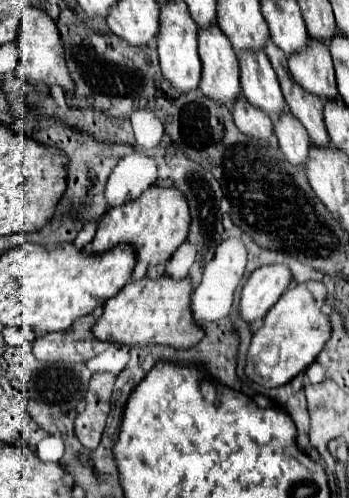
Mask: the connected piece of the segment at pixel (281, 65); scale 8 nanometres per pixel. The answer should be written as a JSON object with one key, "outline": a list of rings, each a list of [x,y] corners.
{"outline":[[[271,37],[265,45],[265,53],[267,53],[277,77],[279,77],[281,91],[283,91],[283,97],[287,101],[289,111],[305,125],[305,129],[307,129],[307,133],[315,145],[327,147],[329,135],[327,135],[325,123],[323,123],[323,101],[321,101],[321,97],[305,91],[301,85],[297,85],[297,81],[293,81],[293,75],[287,69],[287,55],[271,41]]]}

